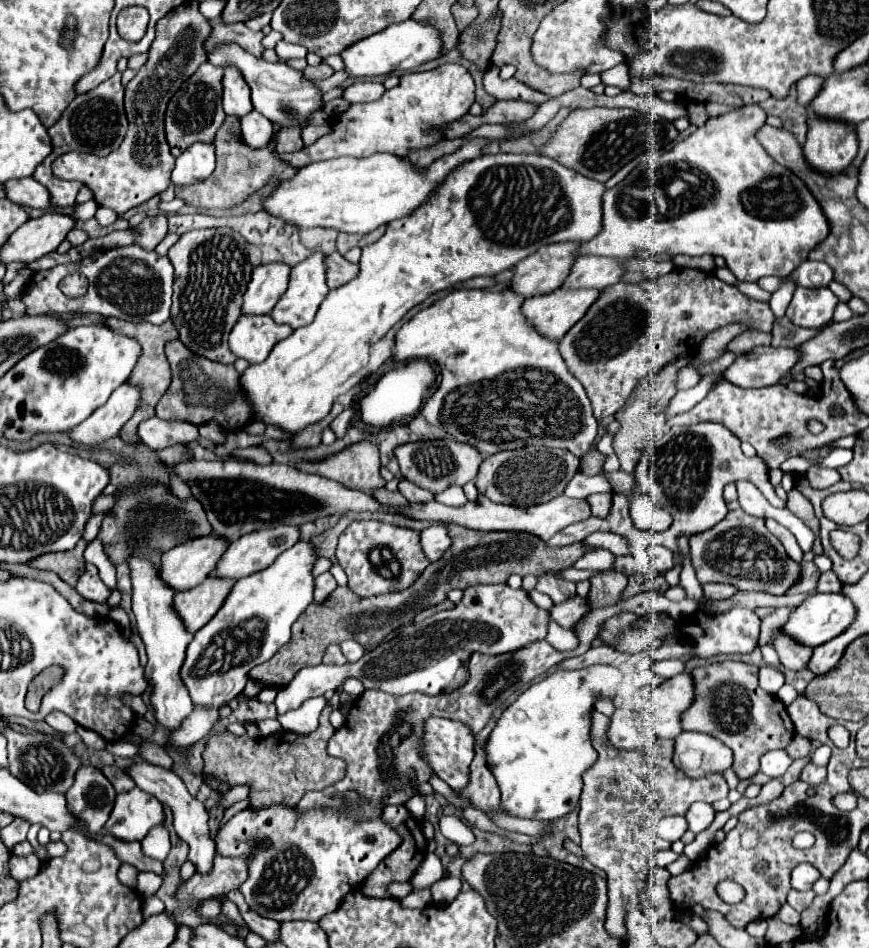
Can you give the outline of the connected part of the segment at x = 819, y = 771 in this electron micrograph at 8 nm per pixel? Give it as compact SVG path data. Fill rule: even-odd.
M809 763L805 766L799 778L801 778L803 782L807 782L807 784L817 786L817 784L823 784L823 782L827 780L827 770L825 767L819 767Z

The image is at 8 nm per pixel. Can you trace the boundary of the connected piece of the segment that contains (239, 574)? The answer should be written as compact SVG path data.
M277 526L271 530L259 530L259 532L245 534L243 538L239 538L227 546L227 550L223 552L223 558L219 558L219 562L217 562L217 570L213 572L213 576L241 580L243 576L255 574L255 572L267 568L269 564L273 564L273 560L281 552L289 550L297 542L299 542L299 528L295 528L295 526Z

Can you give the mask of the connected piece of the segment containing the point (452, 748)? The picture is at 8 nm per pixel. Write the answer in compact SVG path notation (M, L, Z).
M427 718L425 720L425 738L423 738L425 758L435 770L435 774L445 780L453 790L461 792L469 782L469 764L473 760L473 734L461 722L453 722L447 718Z

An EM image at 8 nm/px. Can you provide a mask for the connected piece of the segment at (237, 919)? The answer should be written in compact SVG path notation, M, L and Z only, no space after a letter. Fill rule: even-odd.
M223 900L223 916L229 918L233 924L237 924L237 926L241 926L241 928L247 928L247 924L243 924L243 920L241 920L239 908L237 908L231 900Z

